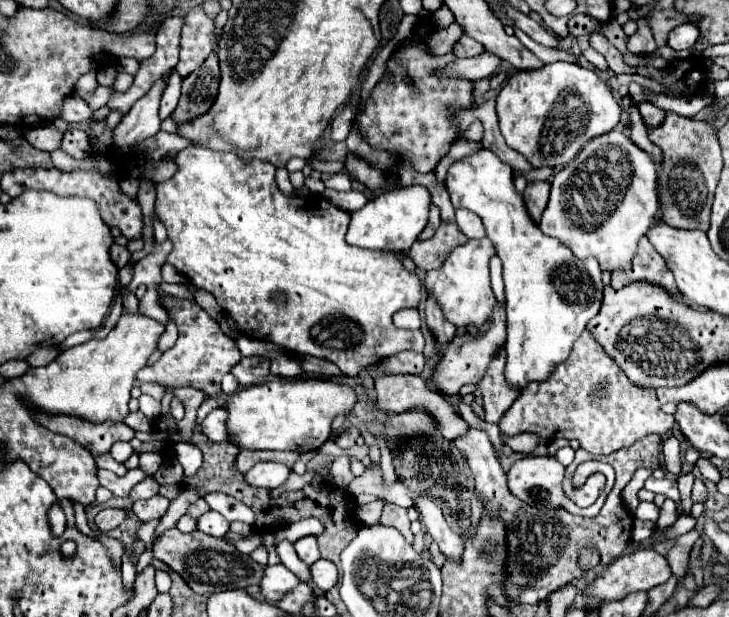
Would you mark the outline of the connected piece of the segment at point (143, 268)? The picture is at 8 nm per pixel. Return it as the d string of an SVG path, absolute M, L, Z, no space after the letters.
M169 239L163 241L163 243L153 241L151 255L147 255L145 259L141 259L133 267L133 281L131 281L129 289L135 291L141 283L147 285L147 287L153 287L153 285L163 283L163 279L161 279L161 267L165 265L169 253L171 253L171 241Z

